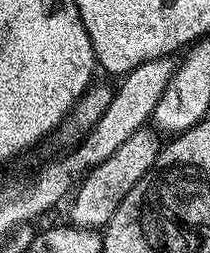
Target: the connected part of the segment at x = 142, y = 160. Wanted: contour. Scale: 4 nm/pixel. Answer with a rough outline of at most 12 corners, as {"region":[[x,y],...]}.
{"region":[[136,130],[73,189],[69,223],[105,228],[160,151]]}

